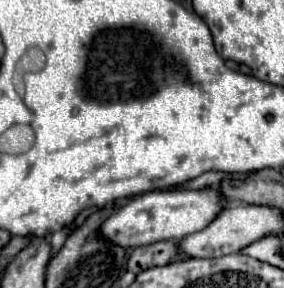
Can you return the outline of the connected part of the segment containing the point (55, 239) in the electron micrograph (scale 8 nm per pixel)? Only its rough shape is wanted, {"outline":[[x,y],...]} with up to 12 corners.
{"outline":[[75,220],[65,228],[57,230],[51,236],[53,254],[61,248],[65,238],[69,236],[69,228],[75,224]]}

